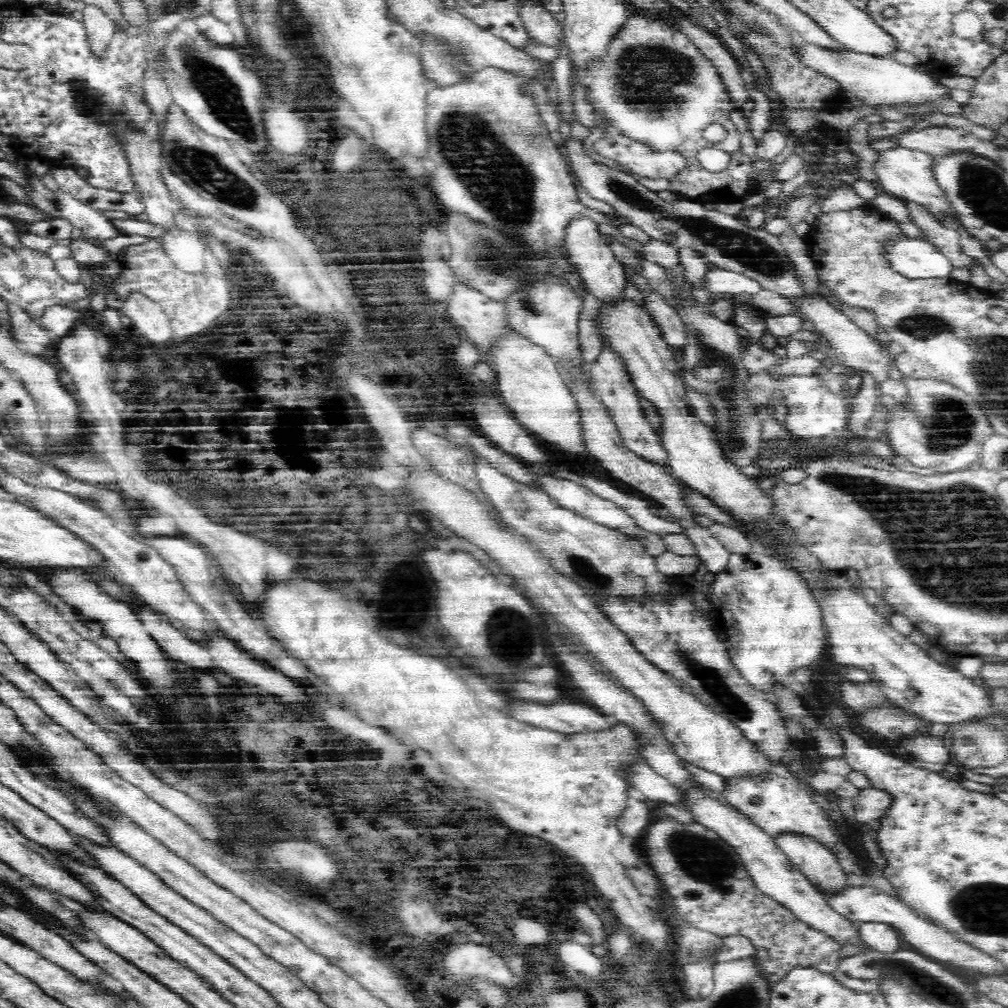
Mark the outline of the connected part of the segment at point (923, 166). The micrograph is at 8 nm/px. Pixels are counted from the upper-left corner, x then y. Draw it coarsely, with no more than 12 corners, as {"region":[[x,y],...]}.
{"region":[[897,147],[874,163],[885,193],[959,222],[938,158]]}

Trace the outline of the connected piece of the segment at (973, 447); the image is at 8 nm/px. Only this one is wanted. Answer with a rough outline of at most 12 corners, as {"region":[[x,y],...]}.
{"region":[[948,382],[906,383],[885,437],[923,470],[978,462],[992,428],[970,394]]}

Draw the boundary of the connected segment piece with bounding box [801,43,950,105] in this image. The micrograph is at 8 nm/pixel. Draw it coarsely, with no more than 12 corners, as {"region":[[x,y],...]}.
{"region":[[808,43],[806,64],[863,105],[950,97],[929,74],[867,52]]}

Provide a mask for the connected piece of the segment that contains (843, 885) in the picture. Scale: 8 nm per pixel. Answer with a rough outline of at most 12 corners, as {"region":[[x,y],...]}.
{"region":[[798,835],[778,849],[828,898],[850,890],[847,873],[824,846]]}

